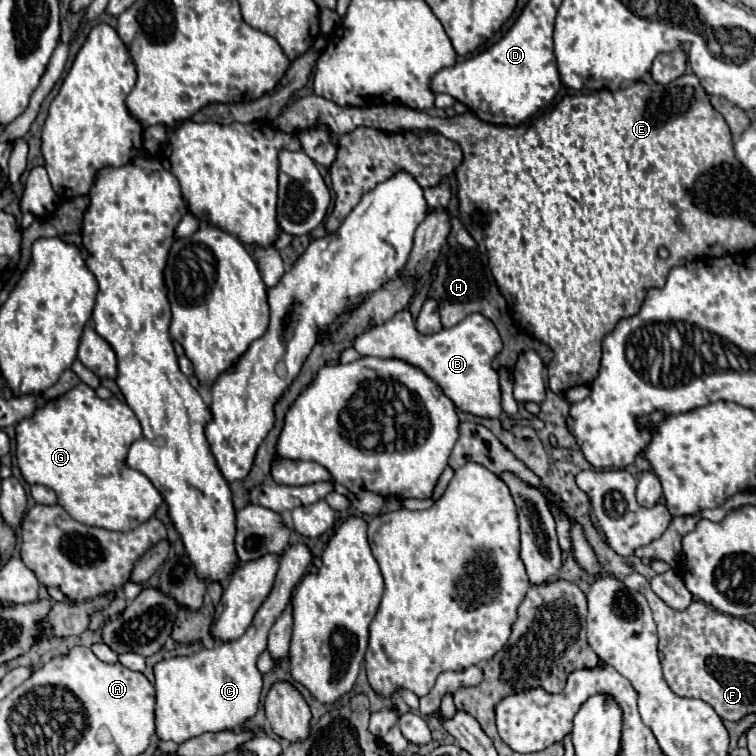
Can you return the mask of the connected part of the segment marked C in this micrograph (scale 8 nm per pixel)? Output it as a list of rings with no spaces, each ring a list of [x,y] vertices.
[[[293,544],[285,550],[273,590],[241,638],[217,644],[215,648],[203,648],[191,656],[161,660],[153,666],[157,690],[155,732],[159,740],[173,740],[181,744],[205,732],[239,728],[245,720],[255,716],[263,688],[261,672],[257,670],[257,658],[267,648],[269,628],[285,610],[285,604],[291,600],[293,588],[303,578],[311,558],[313,556],[305,544]]]

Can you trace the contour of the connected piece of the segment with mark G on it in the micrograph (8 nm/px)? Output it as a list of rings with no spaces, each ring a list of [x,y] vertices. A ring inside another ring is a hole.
[[[79,382],[73,390],[45,402],[31,418],[23,418],[17,424],[17,462],[29,484],[41,484],[55,490],[59,506],[63,506],[73,520],[107,530],[133,530],[147,522],[163,502],[161,492],[145,474],[125,468],[125,452],[141,436],[141,424],[125,402],[117,398],[101,400],[93,388]]]

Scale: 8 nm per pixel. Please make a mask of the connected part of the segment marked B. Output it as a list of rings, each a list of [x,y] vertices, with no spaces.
[[[397,312],[391,320],[381,324],[381,328],[373,328],[357,336],[353,348],[363,356],[375,356],[383,360],[397,358],[419,368],[461,412],[469,412],[479,418],[497,418],[503,412],[497,372],[491,368],[491,362],[501,352],[503,344],[495,324],[481,314],[467,316],[453,328],[443,328],[437,334],[425,336],[417,332],[409,312]]]

